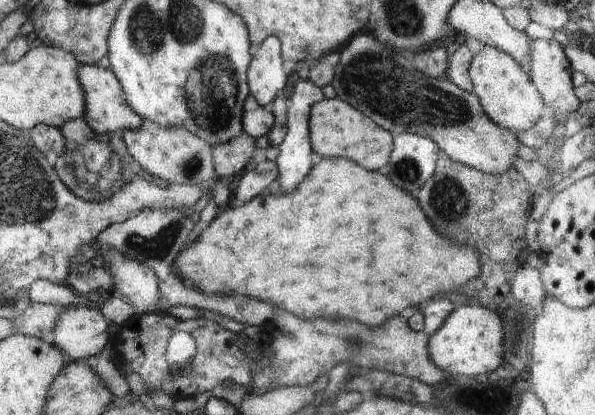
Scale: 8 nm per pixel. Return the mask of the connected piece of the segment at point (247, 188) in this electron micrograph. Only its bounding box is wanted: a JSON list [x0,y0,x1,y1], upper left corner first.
[235,160,278,203]

